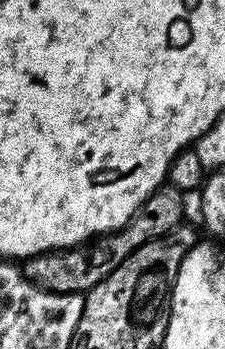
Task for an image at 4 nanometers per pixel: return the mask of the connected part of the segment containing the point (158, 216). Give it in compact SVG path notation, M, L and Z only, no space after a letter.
M163 185L155 193L151 193L151 197L147 197L147 201L135 212L131 221L127 221L127 225L117 231L98 235L80 247L33 255L20 264L21 272L27 277L27 281L51 293L87 293L112 271L119 269L119 265L123 265L123 261L127 261L127 257L131 257L131 253L135 253L139 245L147 245L182 226L185 199L186 196L179 189Z

